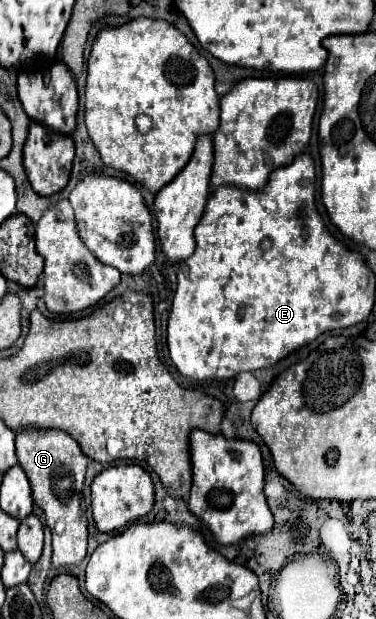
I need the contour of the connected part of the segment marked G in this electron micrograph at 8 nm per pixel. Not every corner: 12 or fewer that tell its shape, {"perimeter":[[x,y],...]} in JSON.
{"perimeter":[[60,430],[18,432],[16,456],[52,530],[52,566],[86,556],[88,458]]}

